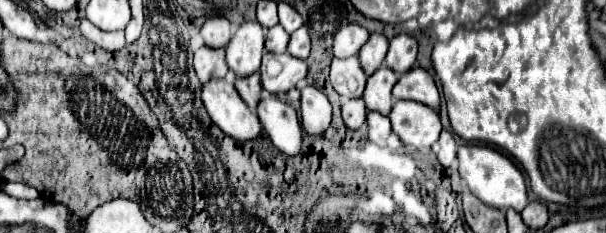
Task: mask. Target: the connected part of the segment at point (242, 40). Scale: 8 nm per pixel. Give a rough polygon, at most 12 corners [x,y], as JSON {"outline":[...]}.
{"outline":[[239,26],[227,44],[227,66],[251,76],[261,66],[263,28]]}

